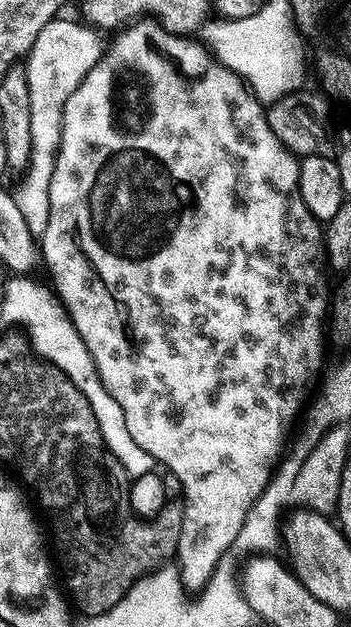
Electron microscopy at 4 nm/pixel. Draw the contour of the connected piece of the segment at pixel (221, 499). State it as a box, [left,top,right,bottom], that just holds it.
[41,21,329,593]

